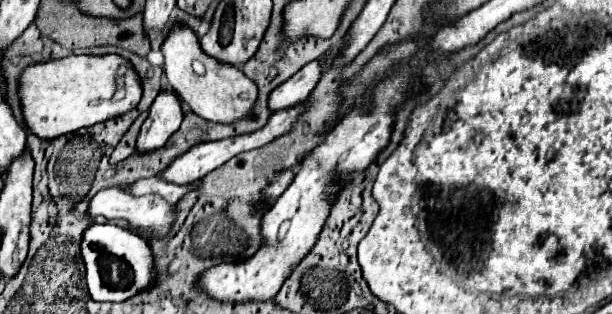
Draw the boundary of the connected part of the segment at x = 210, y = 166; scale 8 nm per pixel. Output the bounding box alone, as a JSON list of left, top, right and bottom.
[156,105,302,185]

